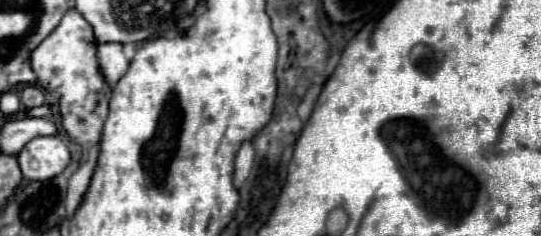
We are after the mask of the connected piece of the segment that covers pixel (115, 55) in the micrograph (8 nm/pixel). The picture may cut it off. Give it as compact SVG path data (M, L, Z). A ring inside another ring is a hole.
M102 43L102 45L98 45L98 63L100 63L102 75L106 77L108 85L114 87L114 83L128 69L128 59L124 55L124 45L122 43Z

